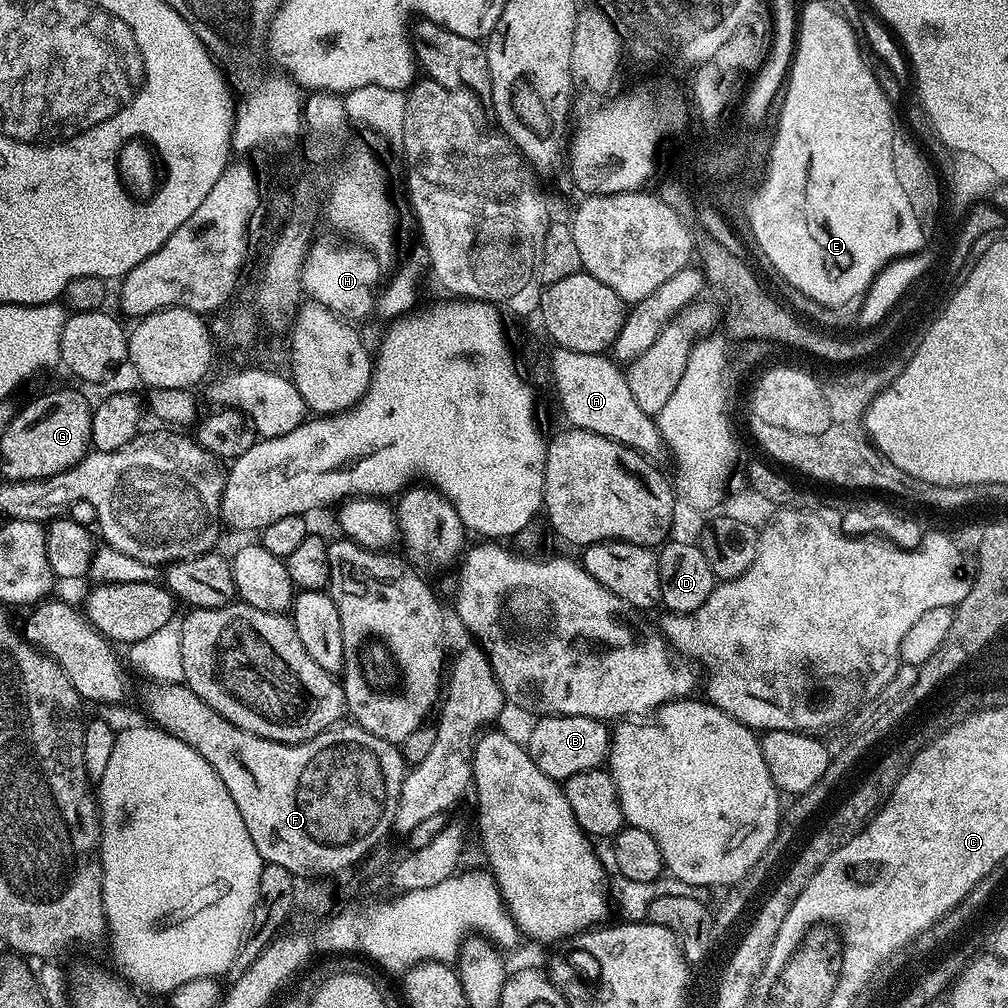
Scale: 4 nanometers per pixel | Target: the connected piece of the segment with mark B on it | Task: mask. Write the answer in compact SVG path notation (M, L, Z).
M541 716L526 739L528 756L551 780L563 782L582 770L601 767L607 761L610 728L605 721L585 716Z

